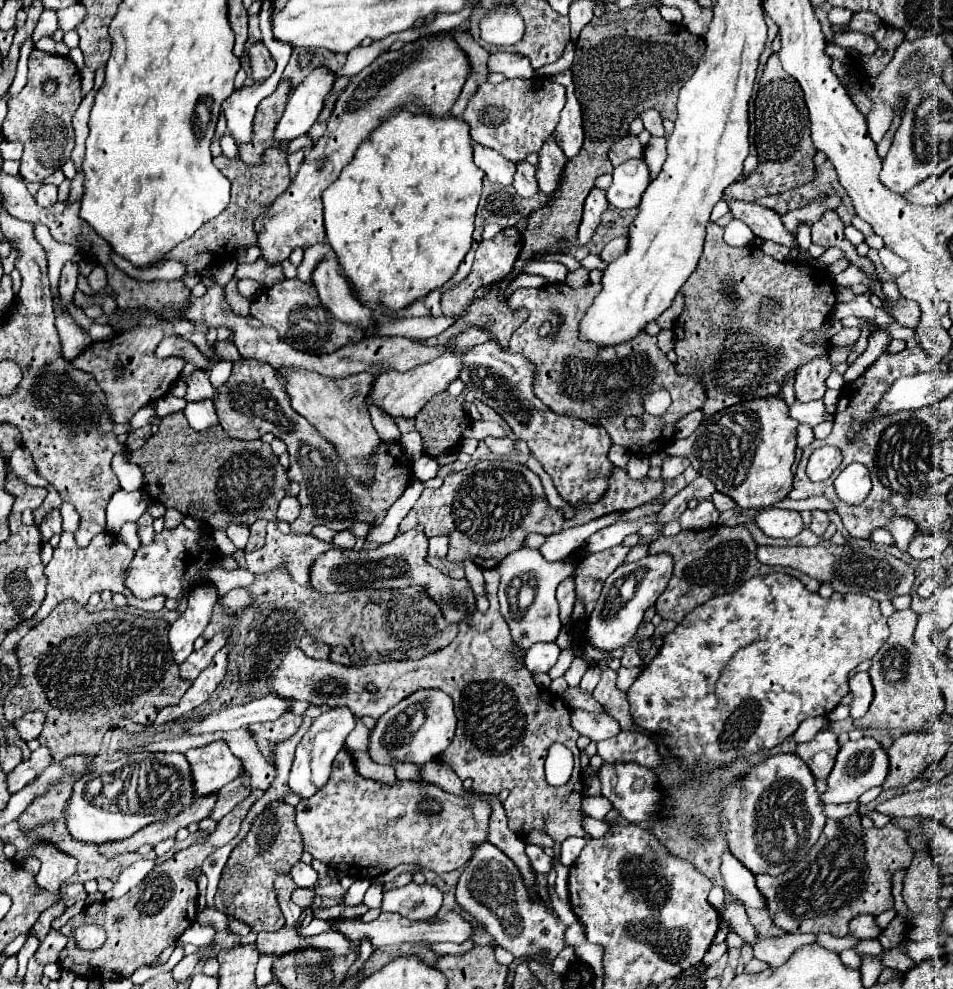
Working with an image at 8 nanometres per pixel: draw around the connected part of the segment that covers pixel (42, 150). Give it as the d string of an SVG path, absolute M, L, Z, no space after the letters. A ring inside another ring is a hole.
M33 50L29 56L27 84L17 96L9 100L9 112L1 128L5 140L21 142L25 148L19 174L27 182L43 182L49 174L59 170L71 158L71 150L75 146L71 118L79 102L81 102L81 82L79 82L79 70L75 68L75 64L65 56ZM49 78L57 82L57 90L53 94L45 94L45 82ZM41 118L49 118L49 120L41 120Z

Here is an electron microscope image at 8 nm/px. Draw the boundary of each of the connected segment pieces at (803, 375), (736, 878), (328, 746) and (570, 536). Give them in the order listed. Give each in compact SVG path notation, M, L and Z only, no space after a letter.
M827 346L827 354L819 354L817 358L811 358L797 370L795 378L795 394L799 402L811 402L811 400L821 400L827 392L825 380L833 372L833 364L829 360L829 354L835 350L835 346Z
M727 850L721 856L721 876L725 888L749 908L765 908L765 896L755 886L755 876Z
M345 706L329 708L327 712L321 712L313 720L311 728L303 736L303 740L299 742L297 752L295 752L295 760L293 760L291 776L289 776L289 788L291 788L291 792L299 794L301 798L309 798L319 788L325 786L325 782L327 782L327 778L331 774L331 764L333 764L337 752L341 752L345 748L345 740L351 734L353 728L355 728L355 716Z
M625 512L607 514L607 516L597 518L597 520L587 522L585 526L551 534L551 536L545 538L545 544L539 548L539 552L541 552L541 556L543 556L545 560L549 560L549 562L557 562L557 560L561 560L561 558L567 558L567 556L571 556L573 552L577 552L577 550L583 546L583 542L585 542L591 534L595 534L595 532L599 532L601 528L607 528L609 524L621 520L623 514L625 514Z

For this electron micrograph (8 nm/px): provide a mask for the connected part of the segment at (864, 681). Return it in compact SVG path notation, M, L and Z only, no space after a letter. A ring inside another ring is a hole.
M867 672L855 674L849 680L849 692L853 696L853 700L849 704L851 718L861 718L867 712L867 708L869 708L869 704L873 700L873 686L871 686L869 674Z

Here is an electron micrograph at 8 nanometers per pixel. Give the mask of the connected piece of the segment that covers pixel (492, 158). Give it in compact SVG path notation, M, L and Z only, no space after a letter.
M473 144L473 154L475 154L475 164L485 172L485 176L491 182L499 182L503 186L513 184L513 170L517 170L513 162L501 158L501 154L481 144Z

